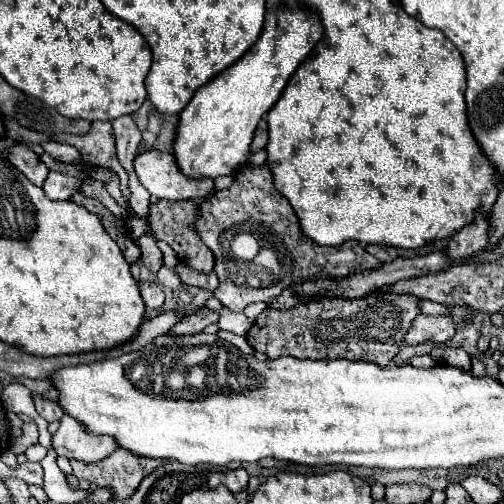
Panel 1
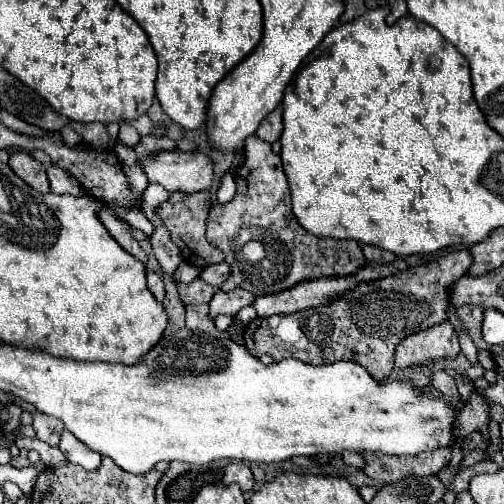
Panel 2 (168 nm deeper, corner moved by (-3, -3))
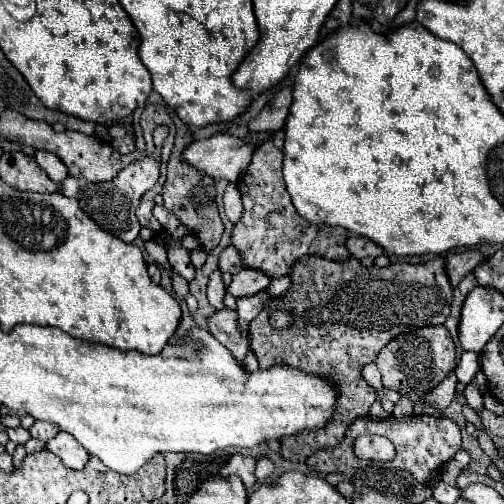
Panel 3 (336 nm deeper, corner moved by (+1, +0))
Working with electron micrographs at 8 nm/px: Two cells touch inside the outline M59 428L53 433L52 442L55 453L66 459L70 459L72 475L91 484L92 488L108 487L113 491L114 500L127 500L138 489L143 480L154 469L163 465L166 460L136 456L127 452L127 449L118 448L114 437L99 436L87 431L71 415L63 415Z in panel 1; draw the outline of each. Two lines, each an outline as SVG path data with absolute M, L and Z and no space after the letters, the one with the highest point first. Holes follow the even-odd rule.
M63 415L60 423L52 435L52 447L60 457L95 463L109 457L118 448L114 437L88 432L71 415Z
M117 448L112 455L95 463L70 460L72 475L91 484L92 488L108 487L114 500L127 500L143 480L166 460L136 456L127 449Z

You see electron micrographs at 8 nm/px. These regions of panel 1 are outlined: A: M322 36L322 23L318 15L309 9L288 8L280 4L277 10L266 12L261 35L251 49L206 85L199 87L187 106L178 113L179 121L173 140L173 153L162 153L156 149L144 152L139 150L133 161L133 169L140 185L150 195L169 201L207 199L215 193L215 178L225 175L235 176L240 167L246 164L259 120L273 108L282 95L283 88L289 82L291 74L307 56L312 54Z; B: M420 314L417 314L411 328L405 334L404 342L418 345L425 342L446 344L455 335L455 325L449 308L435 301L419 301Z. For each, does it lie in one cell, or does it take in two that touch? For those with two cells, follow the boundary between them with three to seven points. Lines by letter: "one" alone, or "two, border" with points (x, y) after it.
A: two, border (172, 153), (178, 168), (186, 176), (190, 178), (207, 177), (213, 180)
B: two, border (420, 314), (435, 314), (449, 314)

